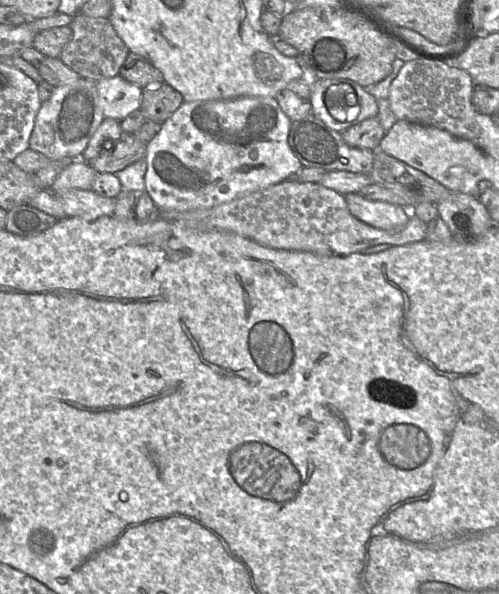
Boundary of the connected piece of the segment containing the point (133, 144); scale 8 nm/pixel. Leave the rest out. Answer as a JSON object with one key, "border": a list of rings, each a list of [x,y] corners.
{"border":[[[125,136],[112,146],[106,146],[98,157],[87,163],[99,173],[116,174],[136,161],[144,159],[146,150],[147,144],[132,136]]]}

